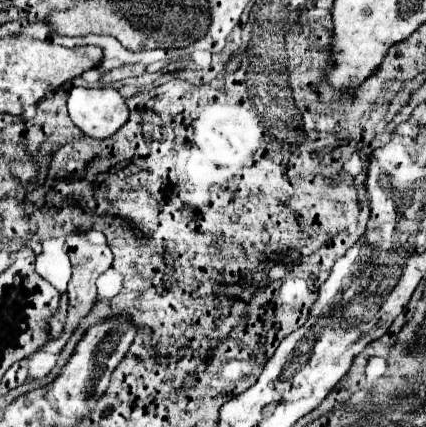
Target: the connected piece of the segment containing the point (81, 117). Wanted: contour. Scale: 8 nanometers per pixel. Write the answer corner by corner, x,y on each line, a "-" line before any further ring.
73,87
67,107
71,121
93,139
109,139
129,119
125,99
113,87

